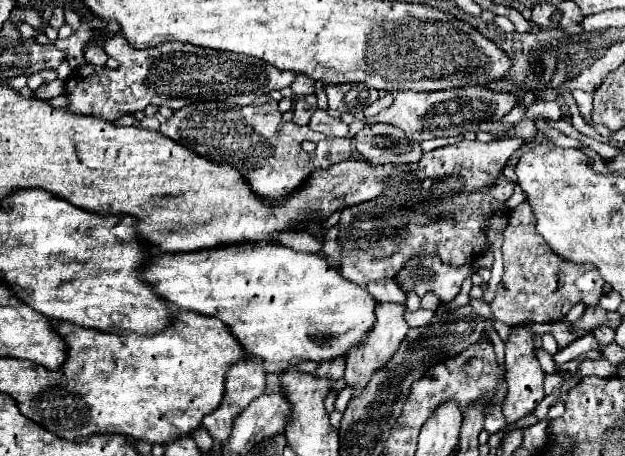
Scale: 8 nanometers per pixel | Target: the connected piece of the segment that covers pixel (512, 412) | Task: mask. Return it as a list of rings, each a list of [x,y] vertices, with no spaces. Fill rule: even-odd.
[[[515,326],[511,330],[511,334],[505,342],[505,380],[507,383],[508,393],[503,400],[503,416],[507,424],[513,424],[517,420],[521,420],[523,416],[531,414],[537,404],[545,398],[545,390],[543,390],[543,378],[545,372],[539,366],[539,360],[535,356],[535,344],[533,340],[534,334],[527,326]]]

